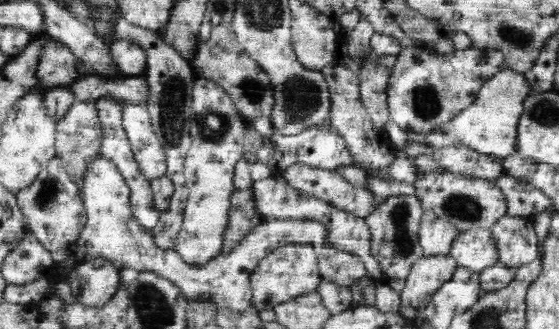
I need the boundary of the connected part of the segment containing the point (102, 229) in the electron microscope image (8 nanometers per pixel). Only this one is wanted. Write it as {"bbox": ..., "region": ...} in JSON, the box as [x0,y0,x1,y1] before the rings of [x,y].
{"bbox":[74,153,325,313],"region":[[[101,153],[87,161],[87,169],[81,178],[82,198],[87,214],[87,223],[80,239],[78,240],[74,258],[80,263],[93,258],[107,258],[115,266],[135,269],[138,272],[152,271],[161,277],[172,281],[185,295],[189,303],[196,300],[205,299],[210,301],[214,307],[228,309],[233,313],[245,313],[252,305],[252,291],[250,290],[250,275],[256,265],[271,251],[278,247],[284,247],[290,243],[309,244],[315,249],[320,249],[325,245],[324,230],[314,221],[295,221],[295,220],[273,220],[262,221],[249,235],[237,245],[233,250],[226,254],[213,256],[209,261],[202,264],[189,264],[175,250],[159,250],[153,242],[152,232],[145,232],[143,227],[136,229],[129,209],[129,188],[125,184],[124,178],[119,174],[118,168],[105,158]]]}

